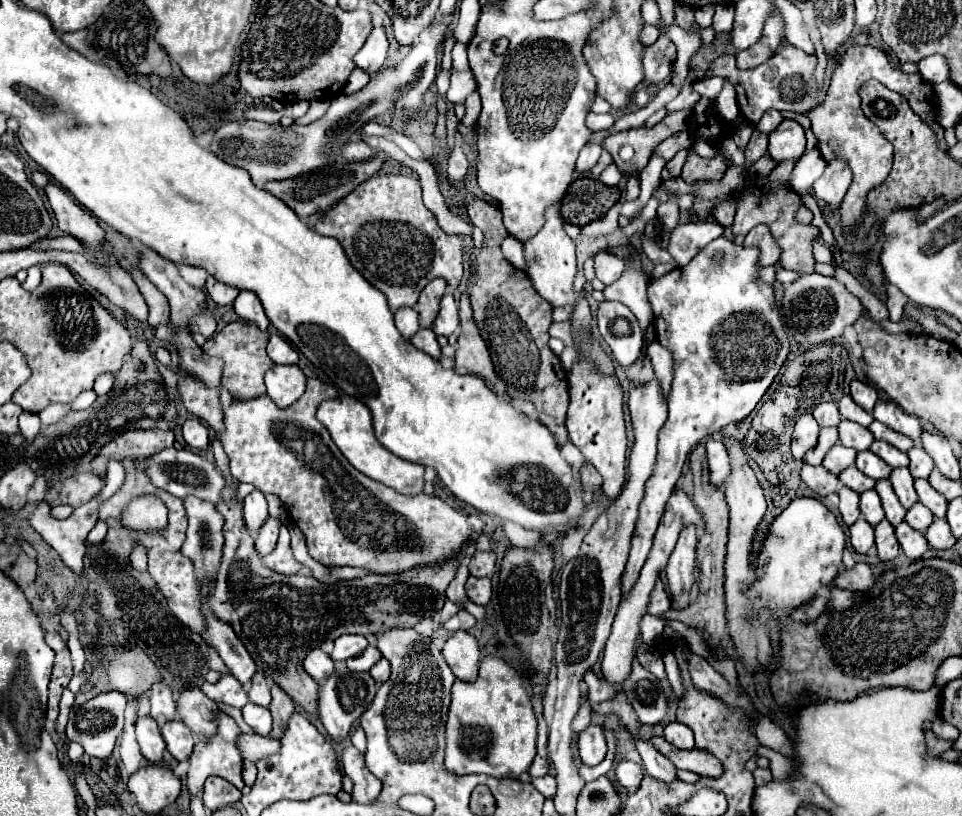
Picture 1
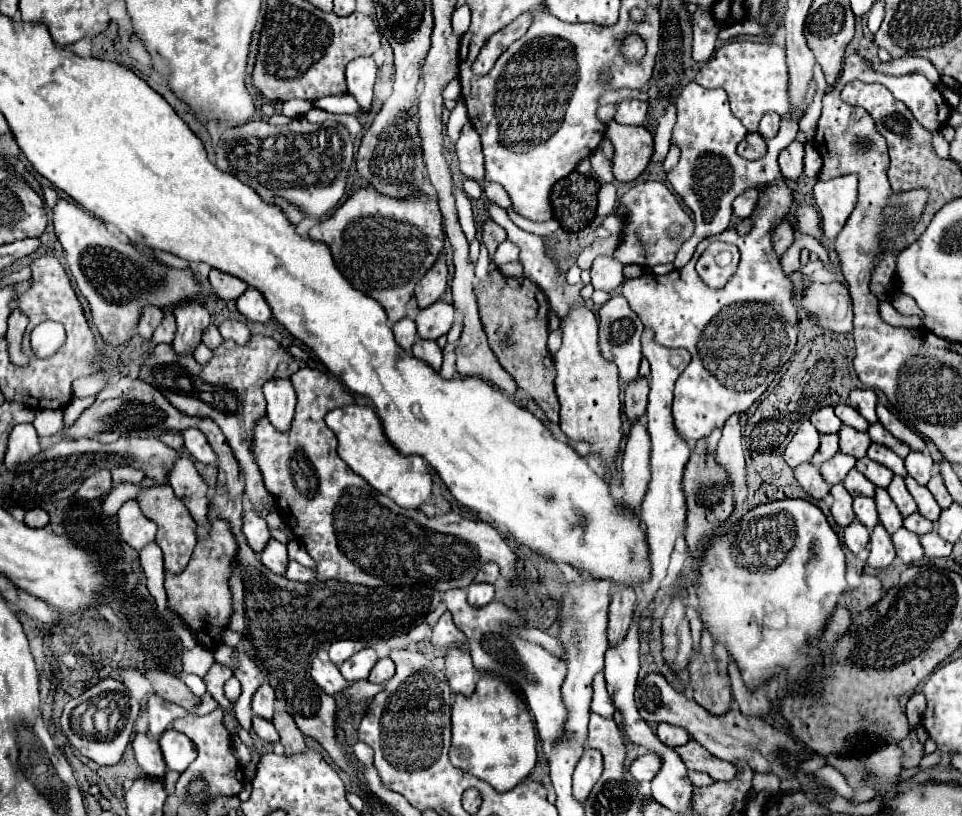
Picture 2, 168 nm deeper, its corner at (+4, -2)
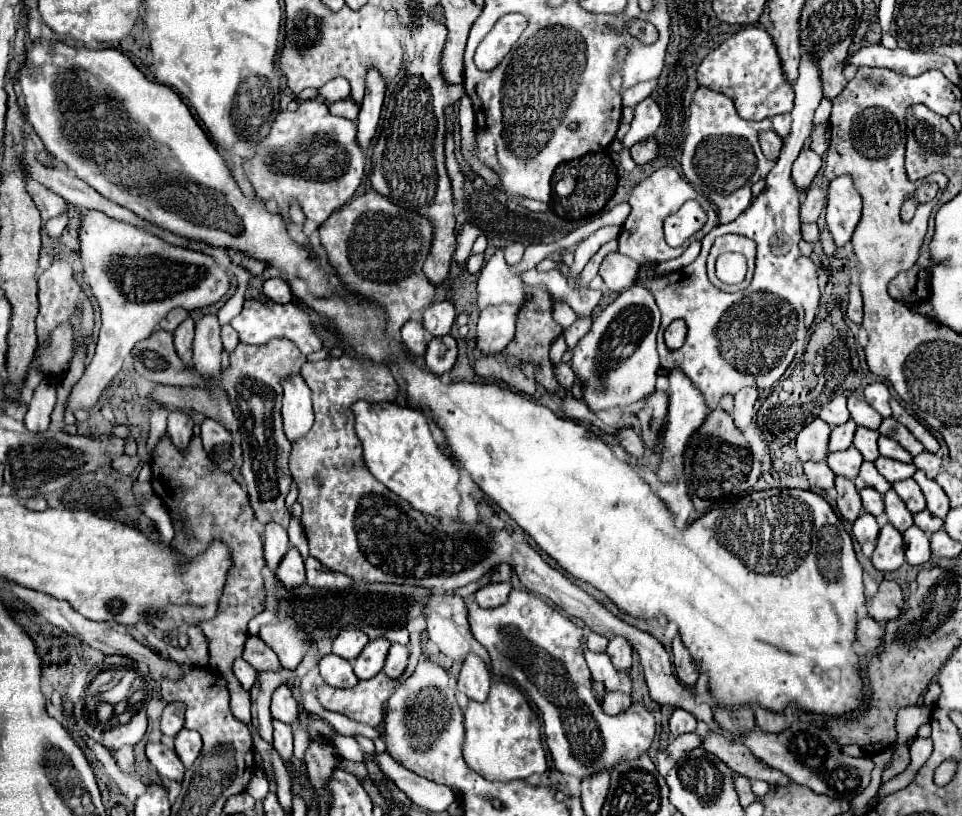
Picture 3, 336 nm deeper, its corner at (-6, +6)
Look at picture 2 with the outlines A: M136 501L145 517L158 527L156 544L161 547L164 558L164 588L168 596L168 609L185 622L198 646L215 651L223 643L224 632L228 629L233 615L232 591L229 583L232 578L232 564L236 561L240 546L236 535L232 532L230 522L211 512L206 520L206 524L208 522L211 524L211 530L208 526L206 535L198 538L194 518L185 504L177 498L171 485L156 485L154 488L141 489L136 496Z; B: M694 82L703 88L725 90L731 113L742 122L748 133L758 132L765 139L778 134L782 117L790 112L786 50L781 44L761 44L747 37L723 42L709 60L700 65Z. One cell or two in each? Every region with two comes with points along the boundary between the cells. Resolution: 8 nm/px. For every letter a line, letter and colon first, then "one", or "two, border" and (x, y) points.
A: two, border (198, 538), (182, 570), (179, 572), (164, 571)
B: two, border (782, 116), (775, 112), (767, 112), (758, 123), (758, 131)

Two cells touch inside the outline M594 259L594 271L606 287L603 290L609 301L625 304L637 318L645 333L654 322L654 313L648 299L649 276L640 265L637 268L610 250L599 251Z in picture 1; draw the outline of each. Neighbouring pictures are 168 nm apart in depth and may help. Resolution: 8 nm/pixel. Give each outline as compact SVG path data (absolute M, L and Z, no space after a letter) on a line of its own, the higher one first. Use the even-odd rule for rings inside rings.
M610 250L599 251L594 259L596 278L603 284L610 285L621 277L627 261L613 254Z
M629 259L621 277L613 284L606 285L603 290L607 300L621 302L633 312L643 333L654 322L654 313L648 299L649 281L650 278L642 270L642 267L637 265L635 268Z

